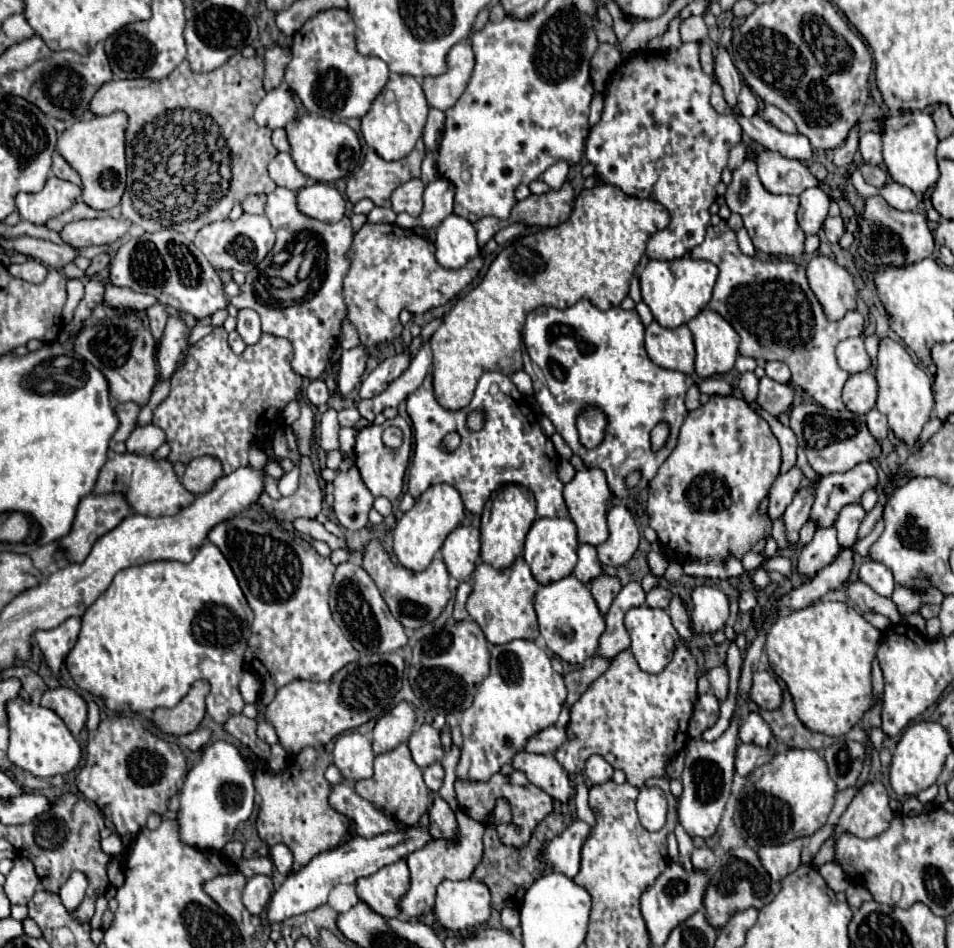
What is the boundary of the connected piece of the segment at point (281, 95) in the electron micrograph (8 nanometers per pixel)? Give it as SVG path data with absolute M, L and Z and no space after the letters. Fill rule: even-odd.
M276 87L268 91L254 111L254 121L270 129L286 127L294 119L296 119L296 103L290 89L286 87Z

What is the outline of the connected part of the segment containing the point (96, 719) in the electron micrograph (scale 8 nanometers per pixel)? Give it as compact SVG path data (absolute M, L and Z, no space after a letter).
M88 701L88 709L90 709L90 713L88 713L88 723L86 723L86 727L92 731L92 729L96 729L98 723L100 723L100 707L98 707L94 701Z

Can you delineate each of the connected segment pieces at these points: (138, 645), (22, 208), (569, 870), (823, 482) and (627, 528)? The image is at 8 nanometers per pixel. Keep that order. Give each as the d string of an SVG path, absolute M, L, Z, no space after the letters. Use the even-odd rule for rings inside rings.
M204 541L190 563L154 561L118 571L106 593L82 615L82 631L78 643L66 657L66 667L80 689L102 699L108 709L118 713L174 707L196 679L206 679L212 685L212 691L206 697L208 715L216 723L226 723L230 715L242 713L244 707L238 683L242 679L242 661L252 621L254 613L248 607L228 561L216 545Z
M50 177L42 191L38 193L18 193L16 207L22 219L44 225L48 219L68 211L76 199L82 195L82 189L70 181Z
M574 821L560 837L554 837L548 843L548 849L544 849L544 861L548 861L548 867L568 877L576 877L580 871L580 851L590 831L592 827L588 823Z
M860 463L846 473L824 475L818 483L816 501L810 511L810 519L818 527L830 527L842 507L860 503L862 493L876 487L876 469L872 463Z
M612 507L608 511L610 537L596 547L602 565L626 565L638 549L640 533L636 519L628 507Z

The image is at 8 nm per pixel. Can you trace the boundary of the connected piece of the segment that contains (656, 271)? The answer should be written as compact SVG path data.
M680 257L672 261L650 261L640 273L640 289L644 303L652 309L654 319L662 327L678 327L696 317L710 301L712 287L718 277L718 267L710 261Z

